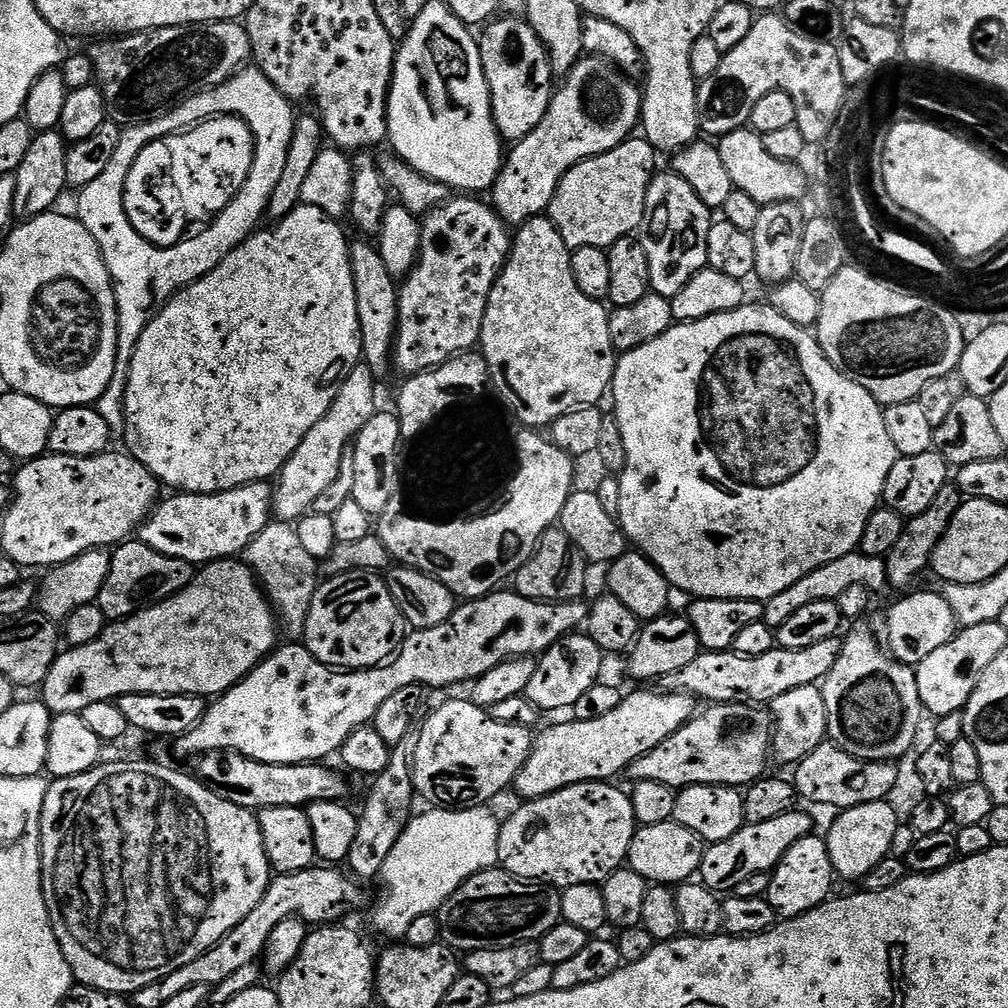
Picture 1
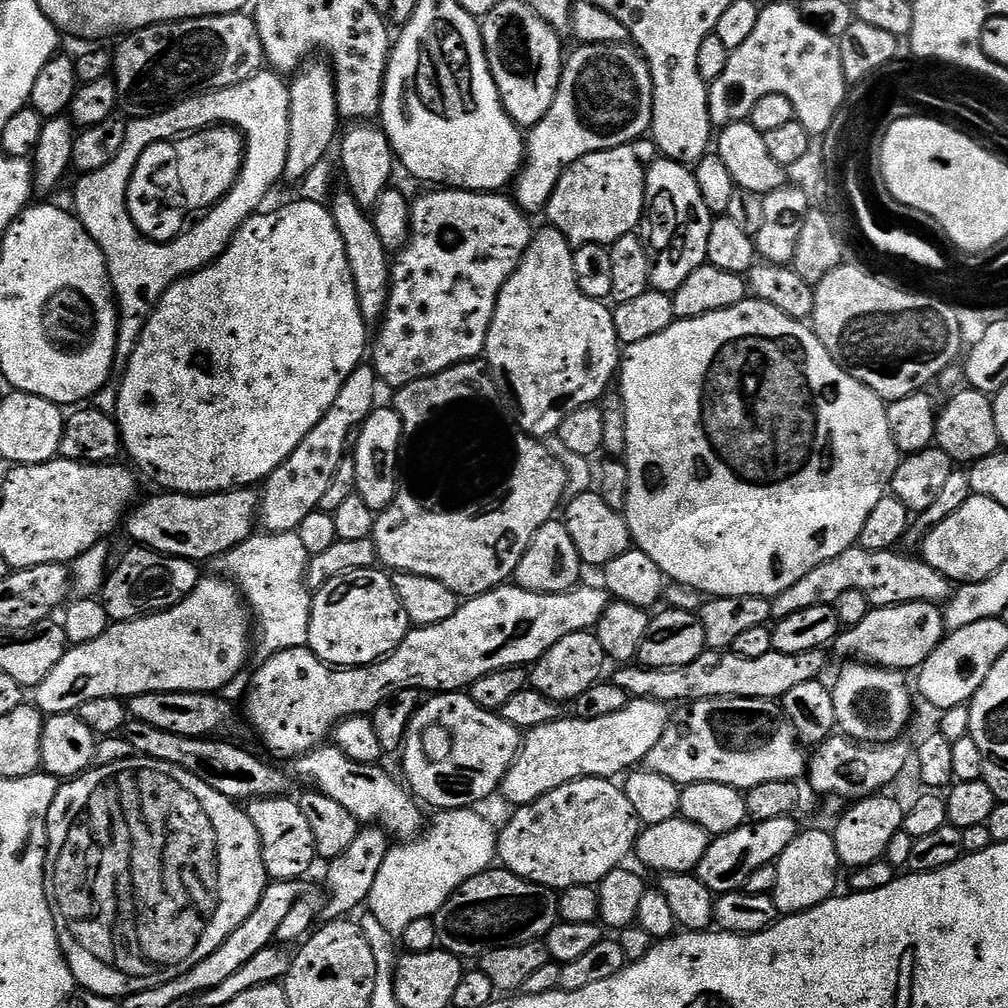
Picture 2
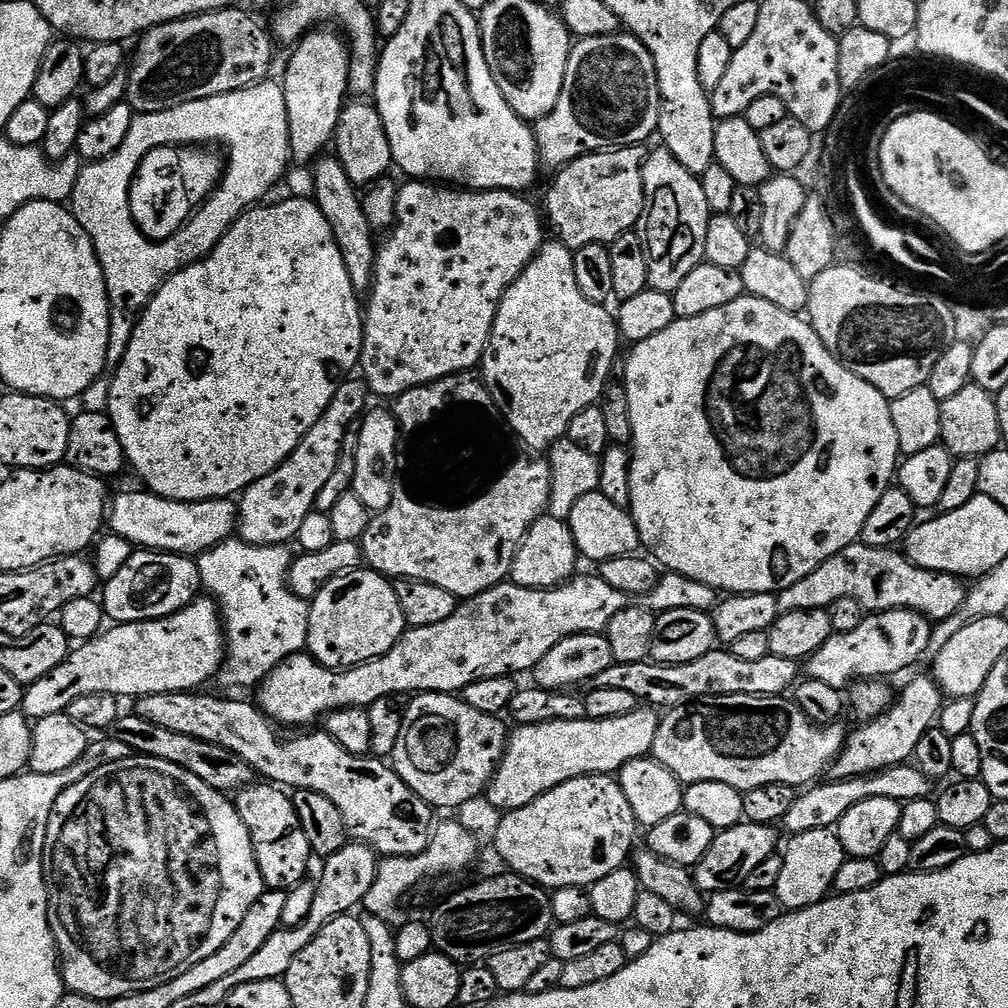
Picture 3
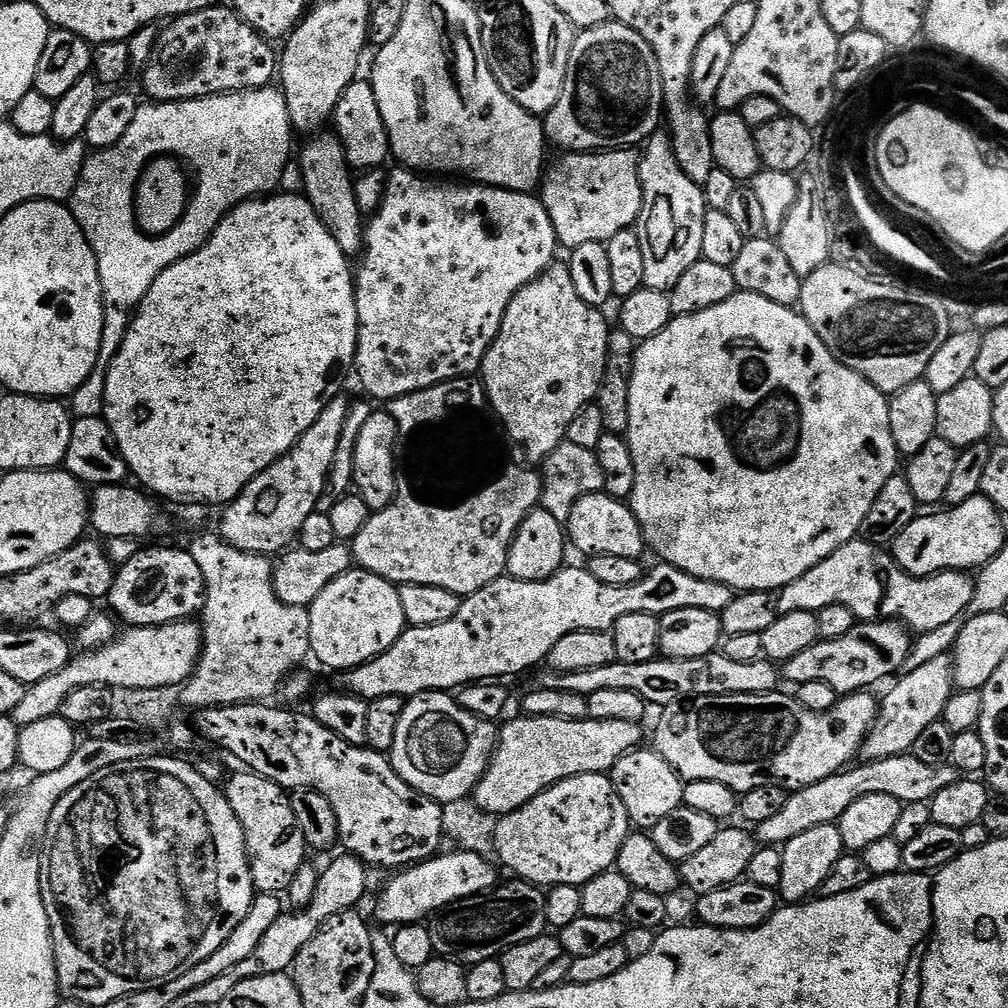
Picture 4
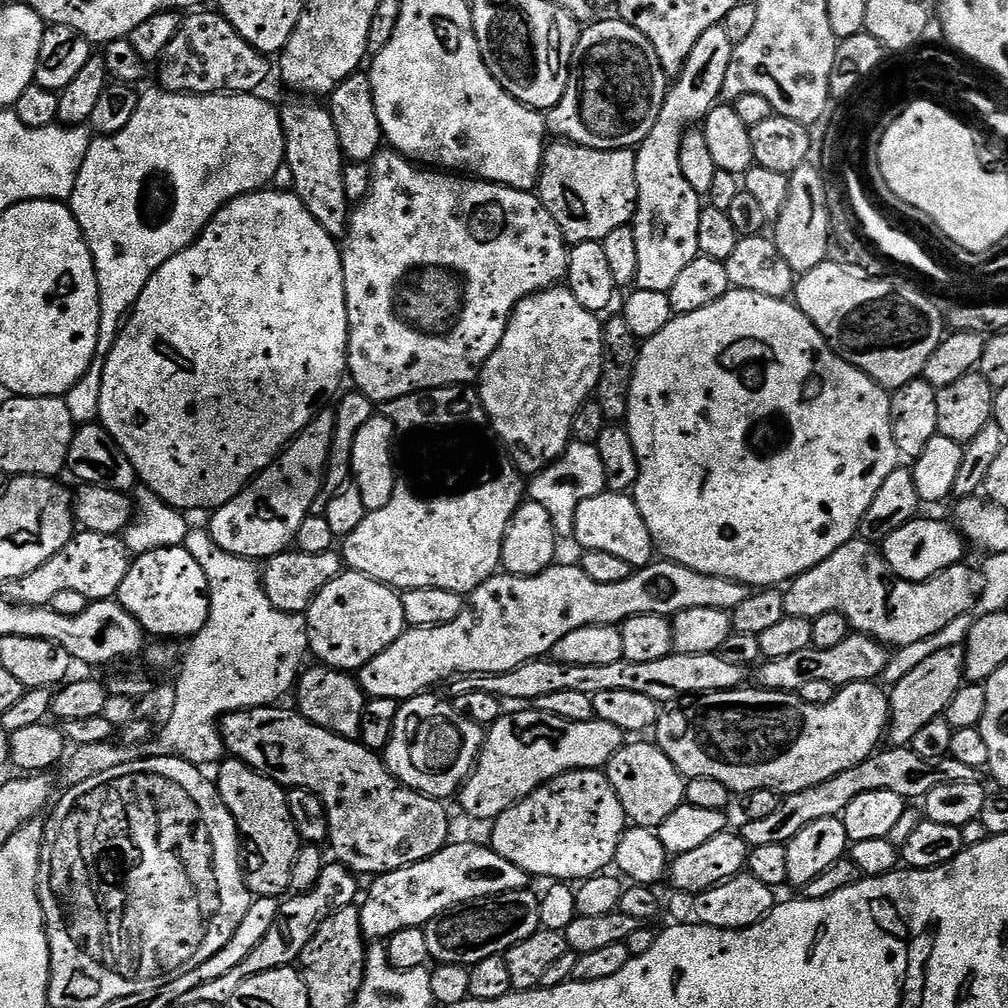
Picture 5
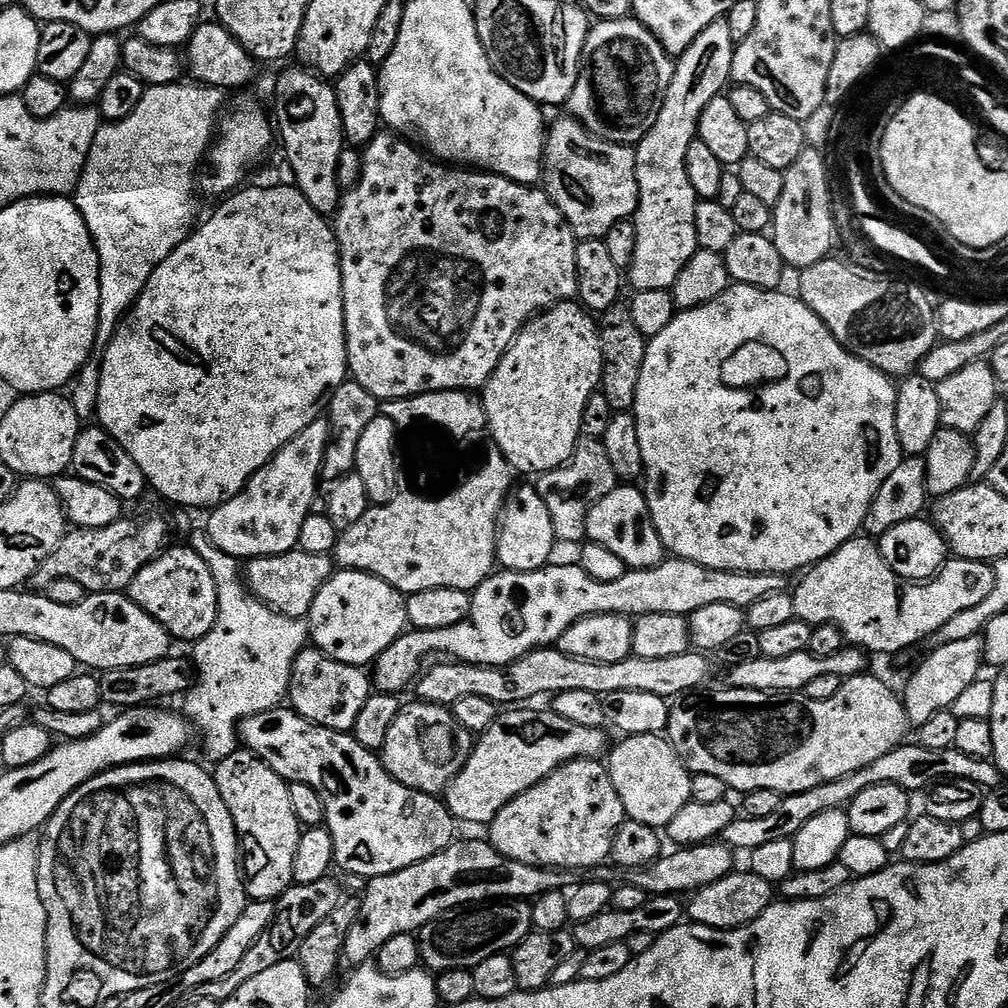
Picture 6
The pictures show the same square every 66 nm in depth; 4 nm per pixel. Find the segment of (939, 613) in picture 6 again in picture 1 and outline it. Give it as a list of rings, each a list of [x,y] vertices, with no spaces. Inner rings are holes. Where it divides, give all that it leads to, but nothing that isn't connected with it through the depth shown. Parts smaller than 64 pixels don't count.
[[[855,551],[846,554],[842,558],[834,558],[834,562],[826,562],[826,566],[818,566],[806,578],[798,578],[794,586],[786,586],[782,594],[774,594],[774,598],[764,601],[763,622],[772,629],[778,629],[786,618],[790,618],[797,610],[810,606],[810,602],[826,602],[827,600],[837,601],[844,590],[851,587],[864,586],[872,594],[878,594],[883,588],[889,587],[888,566],[879,556],[867,556],[865,552]]]

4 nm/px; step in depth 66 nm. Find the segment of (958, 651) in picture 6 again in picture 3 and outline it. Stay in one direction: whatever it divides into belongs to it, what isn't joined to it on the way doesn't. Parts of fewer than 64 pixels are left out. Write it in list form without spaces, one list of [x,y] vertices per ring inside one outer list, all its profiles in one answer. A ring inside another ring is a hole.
[[[924,674],[917,680],[910,681],[898,692],[898,699],[885,715],[861,723],[857,732],[847,733],[844,749],[832,761],[831,779],[853,780],[859,776],[870,776],[883,768],[909,763],[916,755],[916,747],[922,734],[926,734],[937,723],[941,707],[942,693],[931,675]]]

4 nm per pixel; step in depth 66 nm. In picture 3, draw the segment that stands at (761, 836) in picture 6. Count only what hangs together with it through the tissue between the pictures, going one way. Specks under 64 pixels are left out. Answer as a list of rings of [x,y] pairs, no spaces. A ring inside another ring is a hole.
[[[909,762],[899,764],[893,768],[883,768],[880,772],[873,772],[870,776],[859,776],[853,780],[833,780],[816,782],[805,787],[796,797],[796,801],[790,805],[787,811],[782,828],[788,831],[789,837],[798,834],[806,834],[806,830],[822,830],[823,828],[835,829],[836,823],[850,810],[850,806],[858,806],[858,802],[866,802],[866,798],[890,798],[907,802],[917,800],[931,793],[934,788],[933,781],[928,780],[922,770],[916,768],[915,763]]]

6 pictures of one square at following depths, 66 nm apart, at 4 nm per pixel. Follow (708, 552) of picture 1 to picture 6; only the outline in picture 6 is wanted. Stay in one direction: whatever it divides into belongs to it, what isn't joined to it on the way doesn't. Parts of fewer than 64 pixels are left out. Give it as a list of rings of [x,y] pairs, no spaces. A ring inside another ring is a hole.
[[[733,283],[718,298],[714,298],[714,302],[706,302],[706,306],[677,311],[676,317],[670,322],[670,326],[666,326],[666,330],[662,330],[662,334],[653,336],[648,340],[646,358],[642,362],[642,378],[638,378],[636,405],[632,407],[631,411],[631,415],[636,417],[638,446],[642,450],[642,462],[644,463],[642,491],[645,498],[648,499],[648,509],[652,515],[652,521],[662,538],[665,549],[677,560],[689,560],[698,566],[706,566],[723,572],[778,572],[781,574],[796,571],[799,573],[801,570],[807,570],[813,564],[817,564],[819,560],[825,560],[830,554],[834,554],[834,550],[838,550],[838,546],[851,540],[863,529],[866,510],[870,510],[870,502],[874,502],[878,490],[882,490],[882,482],[886,482],[886,478],[890,478],[890,474],[894,474],[894,470],[898,470],[900,465],[902,453],[896,433],[896,390],[897,385],[894,383],[893,377],[880,372],[874,366],[870,366],[870,362],[862,362],[862,358],[847,352],[836,341],[834,334],[830,334],[830,330],[822,322],[822,318],[818,318],[818,314],[814,314],[814,310],[810,310],[810,306],[806,306],[799,295],[787,296],[784,290],[765,290]]]

